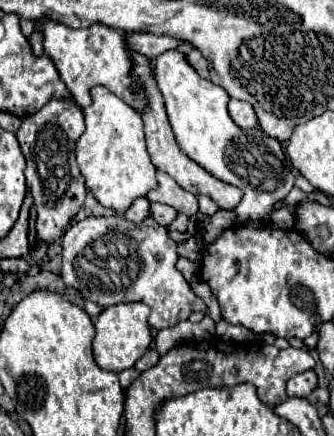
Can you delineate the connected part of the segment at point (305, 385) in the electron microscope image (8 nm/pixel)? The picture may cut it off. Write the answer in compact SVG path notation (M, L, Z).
M305 371L289 379L287 383L287 395L289 397L307 397L317 387L317 375L315 371Z

